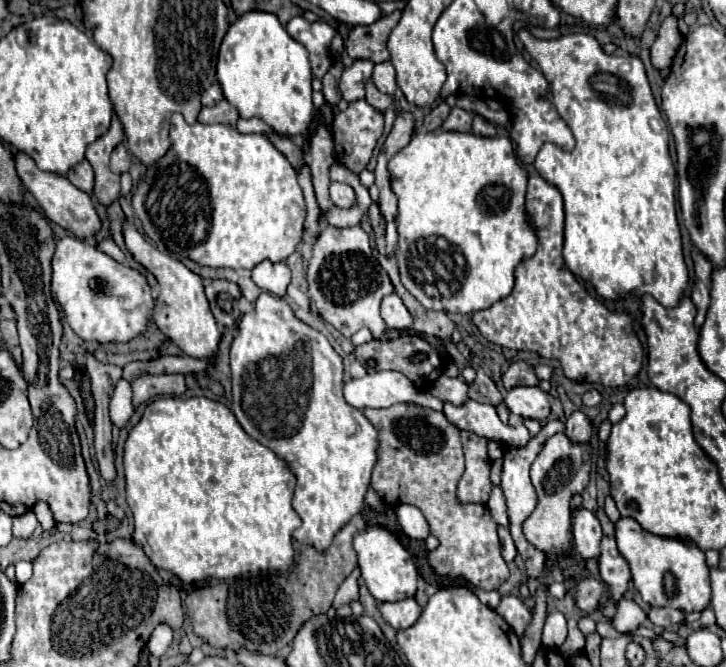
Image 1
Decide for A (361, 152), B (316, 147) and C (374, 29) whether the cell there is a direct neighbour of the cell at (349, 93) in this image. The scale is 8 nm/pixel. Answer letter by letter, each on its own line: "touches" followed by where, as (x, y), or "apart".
A: touches (356, 99)
B: apart
C: touches (367, 59)

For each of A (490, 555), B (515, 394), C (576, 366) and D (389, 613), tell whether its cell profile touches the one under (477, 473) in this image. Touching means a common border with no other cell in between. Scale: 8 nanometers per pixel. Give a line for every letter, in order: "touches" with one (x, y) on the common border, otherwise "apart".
A: touches (461, 475)
B: apart
C: apart
D: apart

